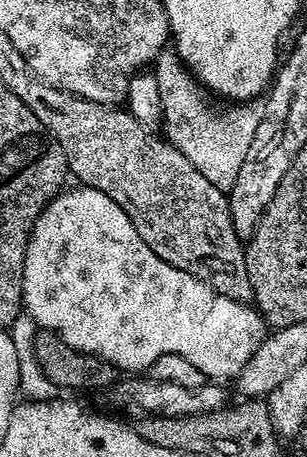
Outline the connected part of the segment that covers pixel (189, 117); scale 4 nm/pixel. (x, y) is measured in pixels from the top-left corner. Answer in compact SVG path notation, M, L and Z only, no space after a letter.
M159 56L156 62L162 121L166 125L164 136L186 156L196 171L200 171L200 175L204 175L204 179L208 179L208 183L212 183L212 187L229 194L230 188L236 183L236 177L240 175L240 167L244 167L244 159L262 122L262 109L254 103L234 103L226 107L230 109L223 113L213 109L206 102L207 94L203 86L194 79L186 81L188 71L177 56L166 56Z

